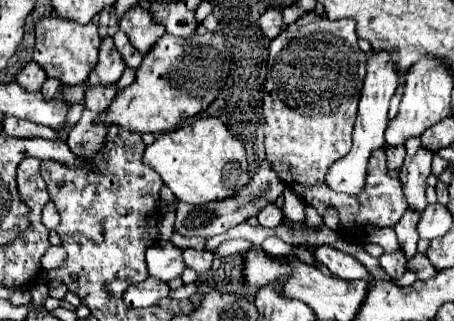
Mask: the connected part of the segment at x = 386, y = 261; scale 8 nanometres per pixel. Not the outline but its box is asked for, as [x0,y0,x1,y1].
[380,250,406,278]

